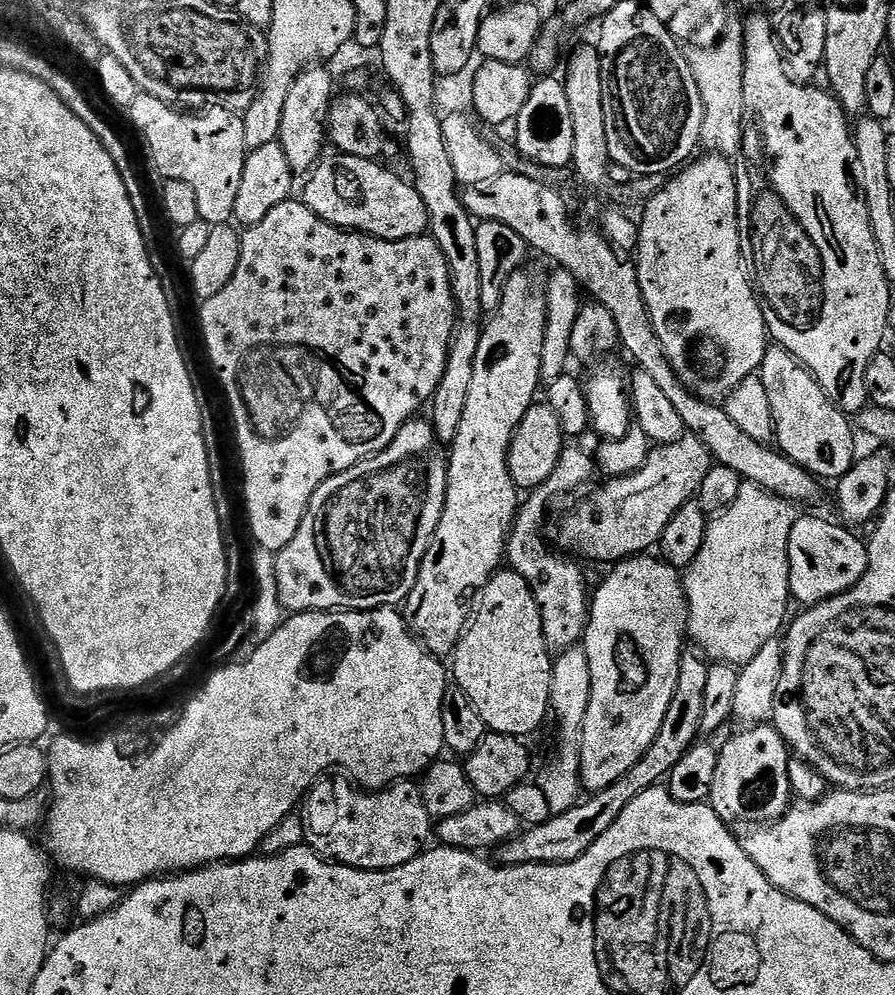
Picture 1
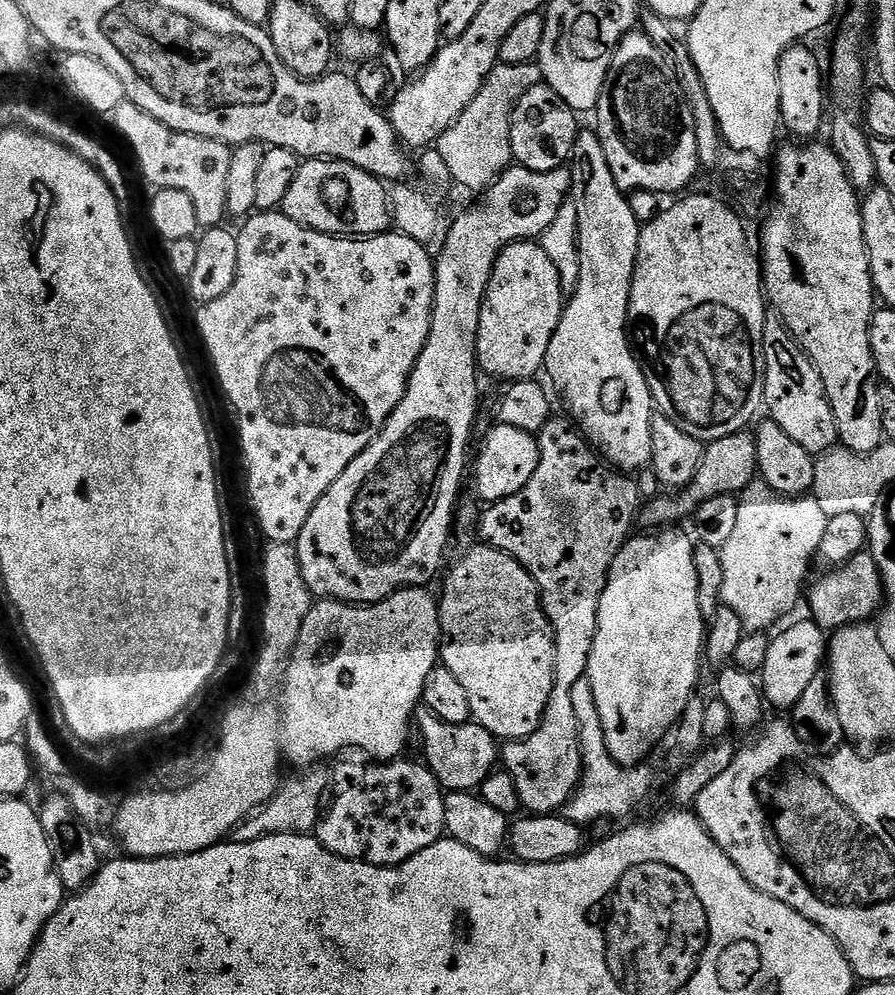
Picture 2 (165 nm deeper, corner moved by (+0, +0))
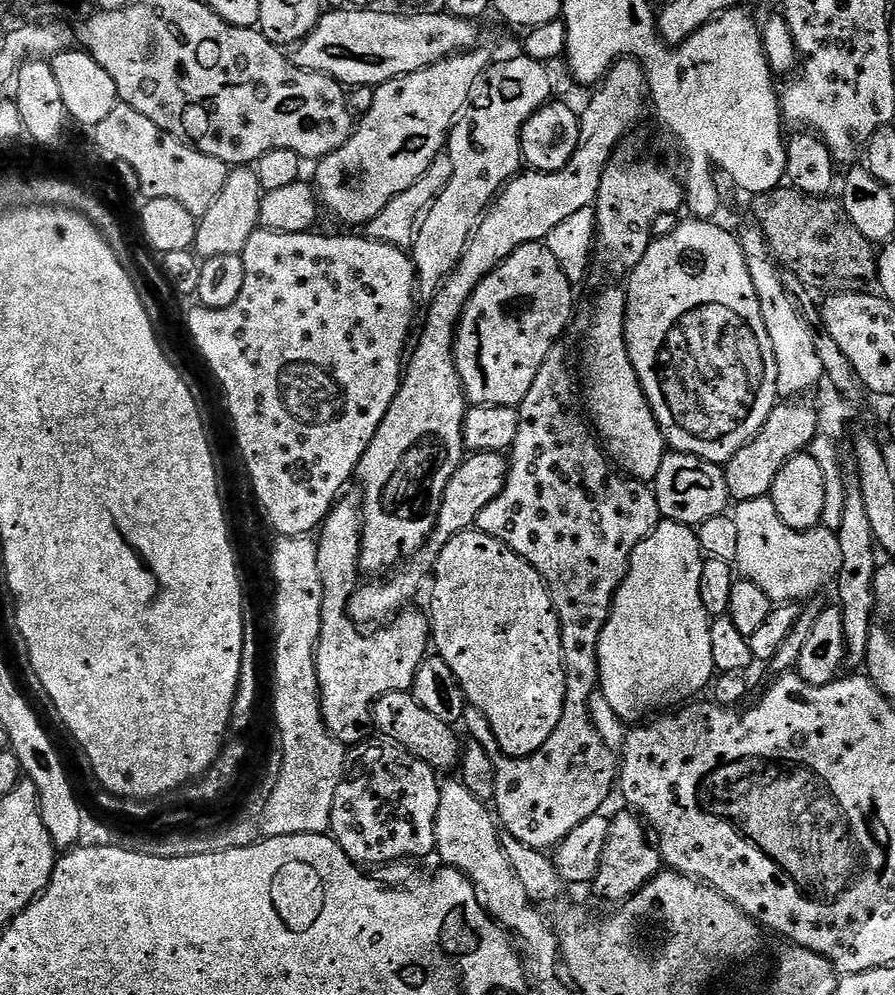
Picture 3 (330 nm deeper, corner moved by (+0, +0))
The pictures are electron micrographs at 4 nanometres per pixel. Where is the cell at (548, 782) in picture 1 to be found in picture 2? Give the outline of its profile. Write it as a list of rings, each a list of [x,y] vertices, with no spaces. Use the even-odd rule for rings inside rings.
[[[587,678],[574,682],[574,690],[570,690],[570,699],[574,705],[574,714],[578,718],[578,738],[584,767],[580,769],[580,787],[565,802],[562,815],[581,826],[620,820],[623,816],[630,815],[647,798],[648,791],[652,788],[652,772],[648,766],[624,768],[618,762],[614,762],[610,750],[606,750],[606,734],[602,734],[598,702],[594,702],[594,690]]]

